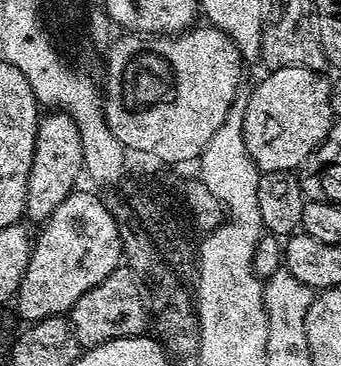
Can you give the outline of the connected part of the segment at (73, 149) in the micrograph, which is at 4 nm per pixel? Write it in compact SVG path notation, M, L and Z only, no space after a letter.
M57 110L43 115L38 121L32 170L28 174L25 219L31 225L41 225L54 213L56 206L60 206L60 202L64 202L64 198L68 198L79 187L78 175L81 177L83 172L80 130L74 119L66 112Z

